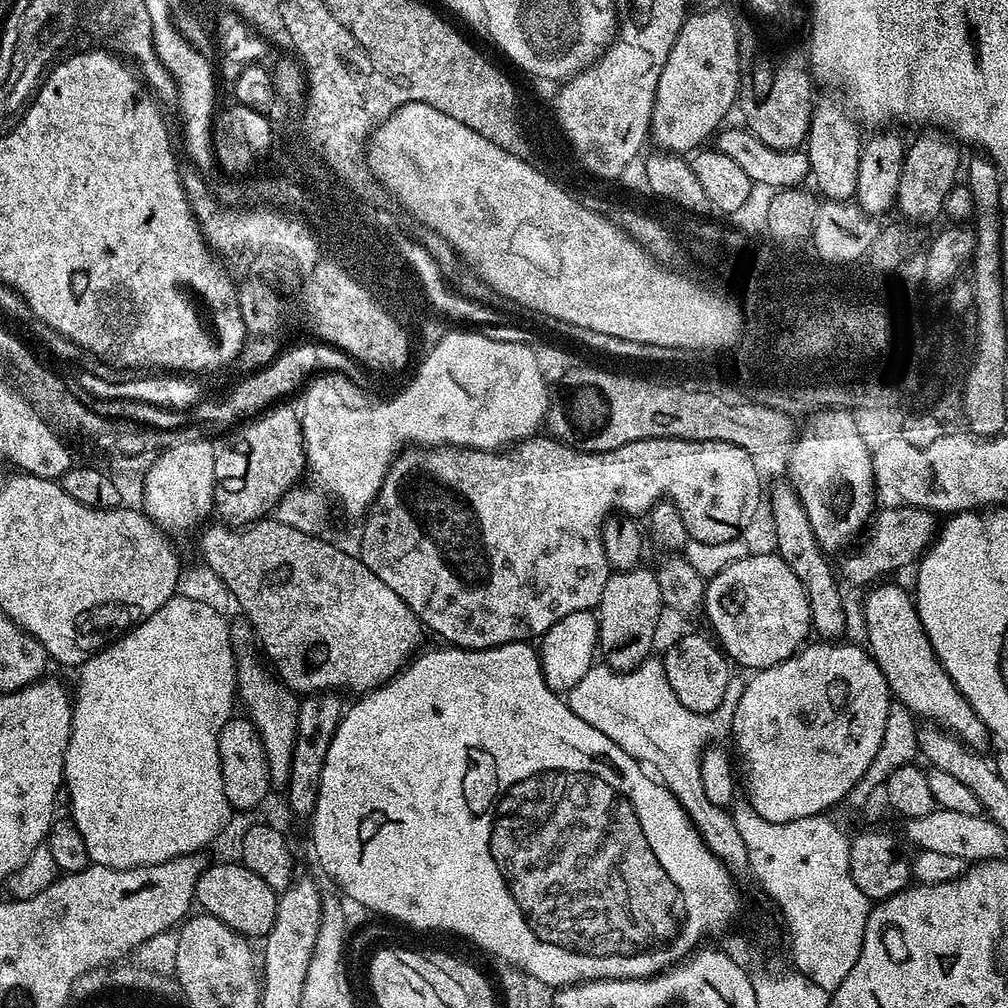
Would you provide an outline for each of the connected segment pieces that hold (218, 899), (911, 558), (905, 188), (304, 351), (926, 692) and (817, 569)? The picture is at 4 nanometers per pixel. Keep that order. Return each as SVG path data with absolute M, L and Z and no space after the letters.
M242 862L235 863L209 863L208 869L198 878L195 903L201 904L204 907L201 909L207 915L226 922L226 926L230 926L236 932L241 932L243 936L263 938L274 926L278 893L270 886L266 886L266 882L262 882L262 878L254 874L254 870L250 870Z
M881 507L867 525L868 541L854 554L848 555L838 572L852 586L868 586L879 581L887 572L896 572L899 568L911 569L928 550L929 544L936 538L938 516L927 508L885 508Z
M924 130L916 141L907 145L902 162L902 178L898 178L898 194L895 211L905 216L905 221L928 224L931 220L941 219L946 202L946 194L958 183L956 171L961 171L962 158L957 141L940 130Z
M308 338L305 344L292 344L281 347L280 352L264 368L257 372L241 375L237 384L232 384L221 396L212 396L196 408L196 416L204 424L231 430L241 422L247 422L267 412L269 408L281 403L291 392L299 393L313 374L321 372L342 372L345 376L355 377L358 365L351 356L332 344L317 342Z
M880 582L877 583L875 586L869 587L867 589L868 597L864 600L864 636L868 641L866 641L866 647L869 652L871 652L872 657L874 658L874 662L879 668L882 670L882 674L884 675L884 682L889 693L892 692L894 695L897 696L898 699L901 700L902 703L905 704L906 707L909 708L910 711L913 712L916 716L924 716L920 718L927 718L929 721L935 722L939 727L949 731L954 736L960 737L961 740L964 741L965 744L968 745L969 748L973 750L980 750L983 749L983 744L990 740L990 733L982 722L982 718L978 718L978 714L975 712L974 709L970 706L970 702L967 698L965 698L962 693L958 690L958 686L955 682L950 678L950 674L946 674L946 670L942 665L940 665L940 660L934 654L934 650L930 646L930 638L926 634L926 630L922 626L922 622L918 618L918 614L916 613L916 601L910 595L909 589L908 592L904 588L899 588L896 584L884 584L888 582Z
M781 482L781 484L773 486L770 507L774 520L774 535L777 538L775 553L784 559L786 566L790 566L790 570L794 570L798 582L802 582L802 586L806 590L815 635L820 635L817 637L824 642L839 641L843 637L840 635L843 634L844 627L848 624L848 616L844 613L844 600L840 597L839 586L836 585L838 576L833 566L831 568L828 565L829 557L820 547L816 529L813 528L810 518L791 484Z

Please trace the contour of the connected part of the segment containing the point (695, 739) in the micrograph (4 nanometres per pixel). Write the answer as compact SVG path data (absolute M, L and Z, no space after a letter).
M649 658L629 672L615 672L604 662L593 663L582 680L566 693L568 708L574 710L582 722L590 722L594 730L602 730L610 742L626 750L626 754L639 760L641 765L656 768L655 775L665 788L676 795L690 822L704 839L705 846L733 874L749 871L746 842L742 842L742 834L738 834L738 826L734 826L731 811L725 805L715 804L706 798L700 760L704 757L705 748L731 733L740 690L739 683L729 683L726 698L722 698L718 710L713 712L698 714L694 710L686 710L686 706L678 702L674 690L670 690L670 682L666 682L663 659Z

